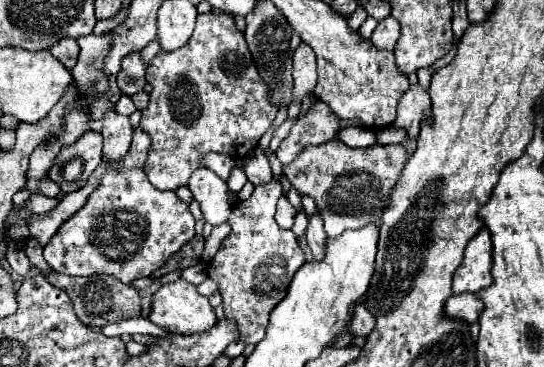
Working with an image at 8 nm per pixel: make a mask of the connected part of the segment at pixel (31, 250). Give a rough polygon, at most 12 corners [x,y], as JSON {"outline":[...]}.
{"outline":[[33,238],[25,244],[25,254],[41,274],[53,270],[43,260],[43,248]]}

